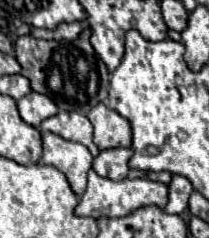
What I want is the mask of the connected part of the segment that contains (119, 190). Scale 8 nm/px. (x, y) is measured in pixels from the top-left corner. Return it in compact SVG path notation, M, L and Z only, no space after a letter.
M90 170L86 192L82 194L78 206L74 208L74 214L90 216L90 218L118 218L118 216L128 216L130 212L138 210L140 206L156 204L156 206L164 208L166 198L168 198L168 186L162 182L152 182L146 178L136 178L136 180L124 178L120 182L114 182L110 178L98 176L94 170Z

